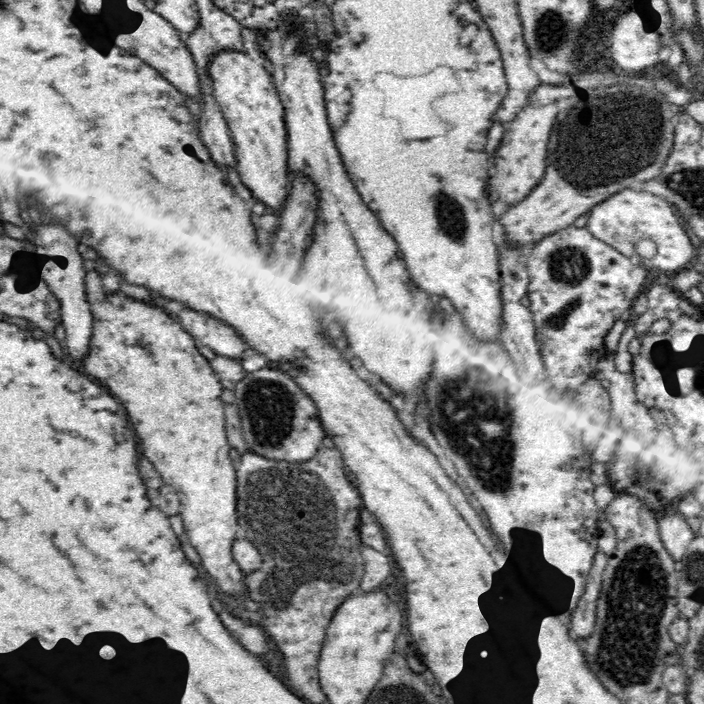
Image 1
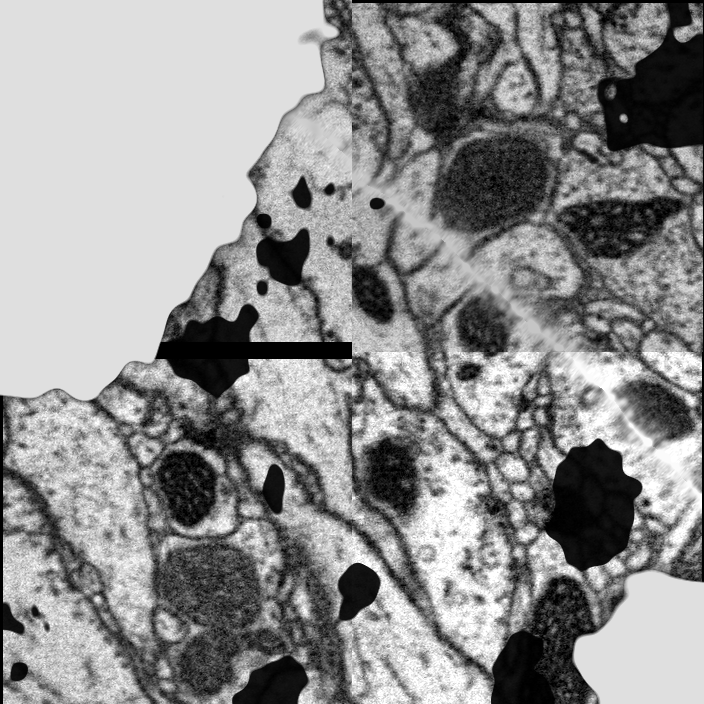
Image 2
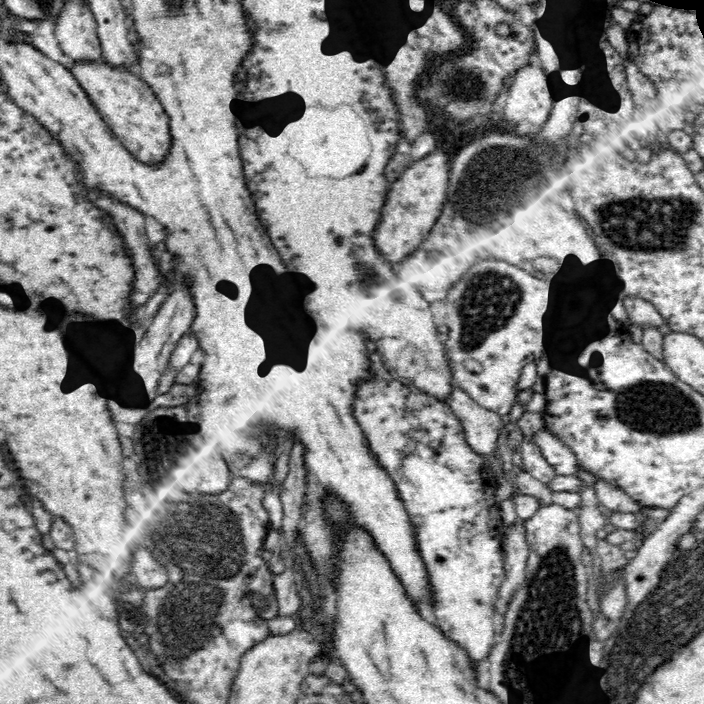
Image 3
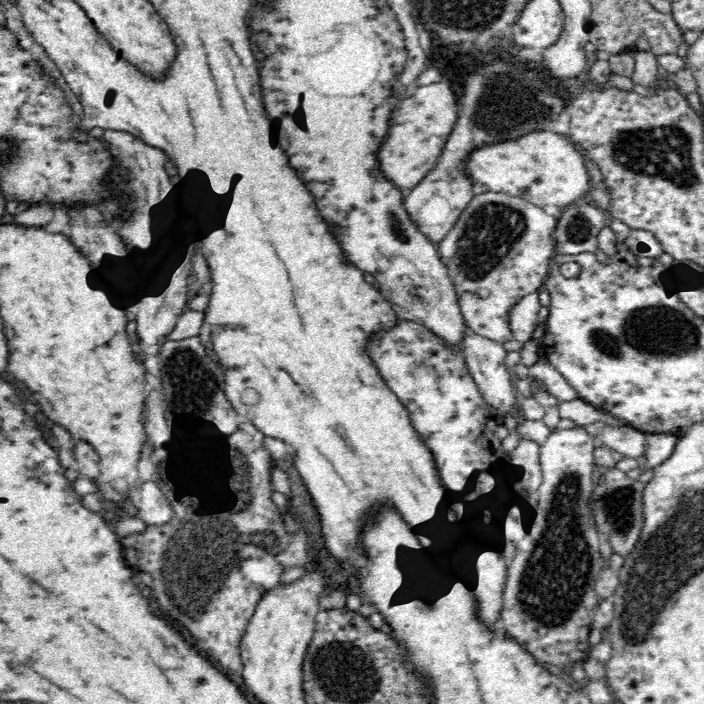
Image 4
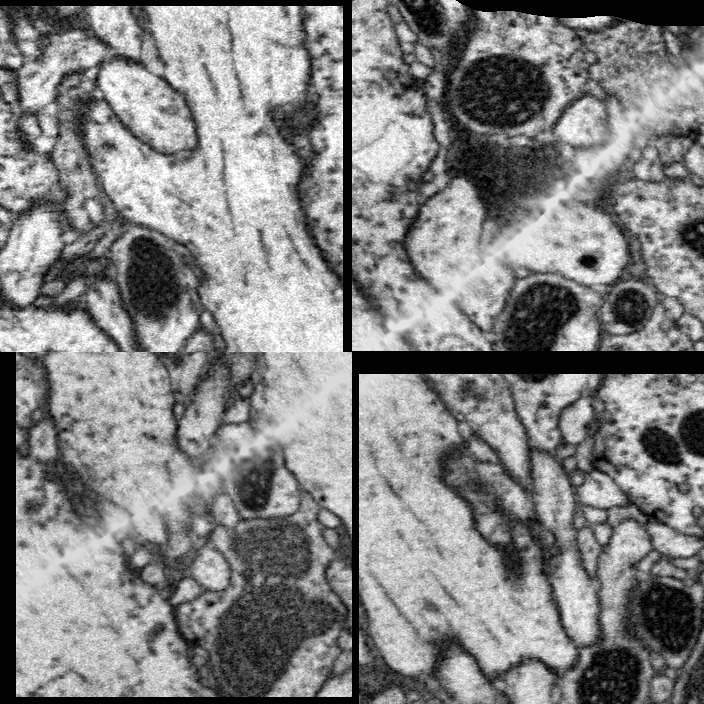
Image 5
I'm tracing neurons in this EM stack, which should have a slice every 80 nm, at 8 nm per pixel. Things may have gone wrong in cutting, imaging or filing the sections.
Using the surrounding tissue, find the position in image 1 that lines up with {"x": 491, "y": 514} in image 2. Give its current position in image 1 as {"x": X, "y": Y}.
{"x": 576, "y": 469}

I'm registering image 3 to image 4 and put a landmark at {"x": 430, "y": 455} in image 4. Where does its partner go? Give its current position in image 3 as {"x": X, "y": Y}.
{"x": 421, "y": 524}

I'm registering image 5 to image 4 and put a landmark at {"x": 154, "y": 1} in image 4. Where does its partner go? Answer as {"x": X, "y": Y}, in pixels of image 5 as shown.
{"x": 182, "y": 95}

